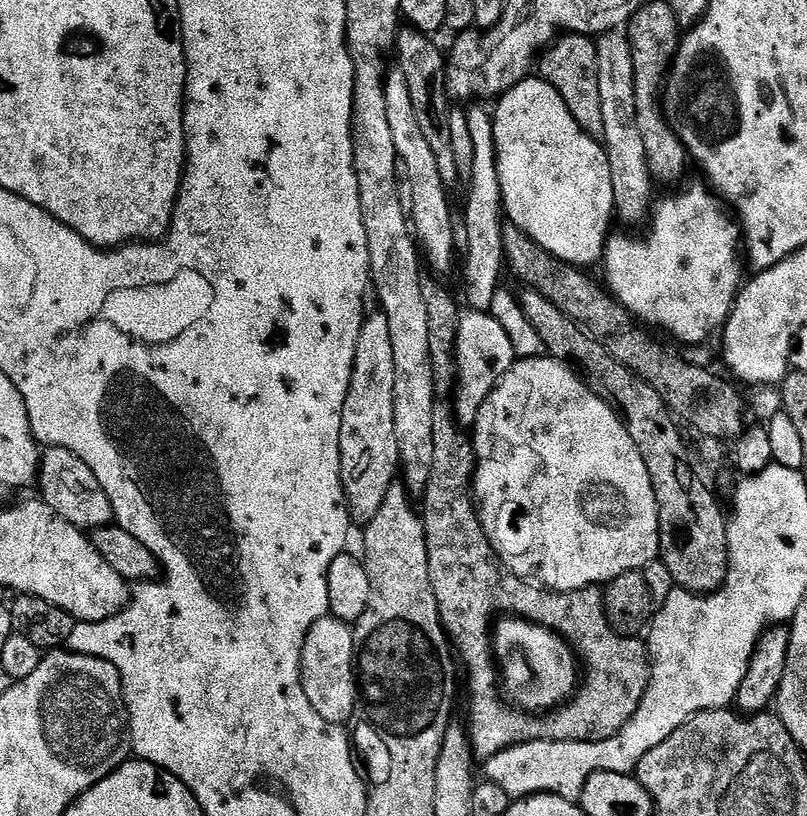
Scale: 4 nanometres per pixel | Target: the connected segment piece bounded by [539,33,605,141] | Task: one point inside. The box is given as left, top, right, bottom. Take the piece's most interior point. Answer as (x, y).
(571, 66)

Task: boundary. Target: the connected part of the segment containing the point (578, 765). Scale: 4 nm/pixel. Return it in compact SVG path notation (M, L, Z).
M619 737L602 739L573 738L568 741L519 741L495 753L492 780L517 800L536 793L557 794L569 800L579 799L592 773L621 772L624 768L623 742Z

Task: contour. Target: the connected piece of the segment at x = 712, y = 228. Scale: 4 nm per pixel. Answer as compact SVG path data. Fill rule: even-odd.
M692 184L677 196L668 196L657 204L655 201L650 212L652 229L645 234L644 240L627 240L624 236L613 235L605 243L602 255L602 280L617 302L641 325L661 328L684 344L700 344L710 339L712 331L716 327L717 331L732 313L732 305L742 287L742 229L714 195L713 189L701 184Z

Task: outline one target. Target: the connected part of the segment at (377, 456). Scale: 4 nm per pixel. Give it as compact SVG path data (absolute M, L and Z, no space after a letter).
M383 311L369 315L360 325L356 353L352 359L352 377L348 383L346 402L342 410L340 431L340 485L349 505L376 506L376 492L388 492L394 486L392 475L398 472L398 453L394 434L394 346L390 342L390 326Z

